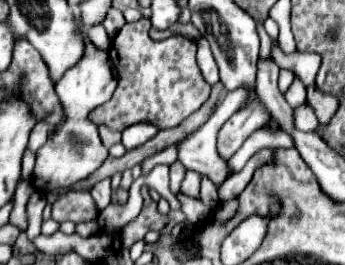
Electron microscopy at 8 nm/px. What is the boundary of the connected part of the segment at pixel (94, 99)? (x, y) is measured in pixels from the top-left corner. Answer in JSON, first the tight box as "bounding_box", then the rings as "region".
{"bounding_box":[34,18,118,190],"region":[[[76,18],[76,24],[78,24],[78,32],[84,38],[86,46],[84,46],[84,54],[82,54],[80,62],[76,62],[76,66],[72,66],[60,78],[60,82],[56,82],[56,94],[60,96],[60,102],[64,106],[66,124],[60,130],[50,132],[48,142],[36,154],[34,186],[38,190],[54,190],[54,188],[62,188],[62,186],[72,186],[78,180],[88,178],[108,158],[108,150],[104,148],[104,144],[98,136],[98,128],[92,122],[88,122],[88,114],[90,114],[90,110],[94,110],[96,106],[100,106],[112,98],[118,82],[112,72],[112,60],[108,56],[108,50],[100,50],[92,44],[80,18]]]}

